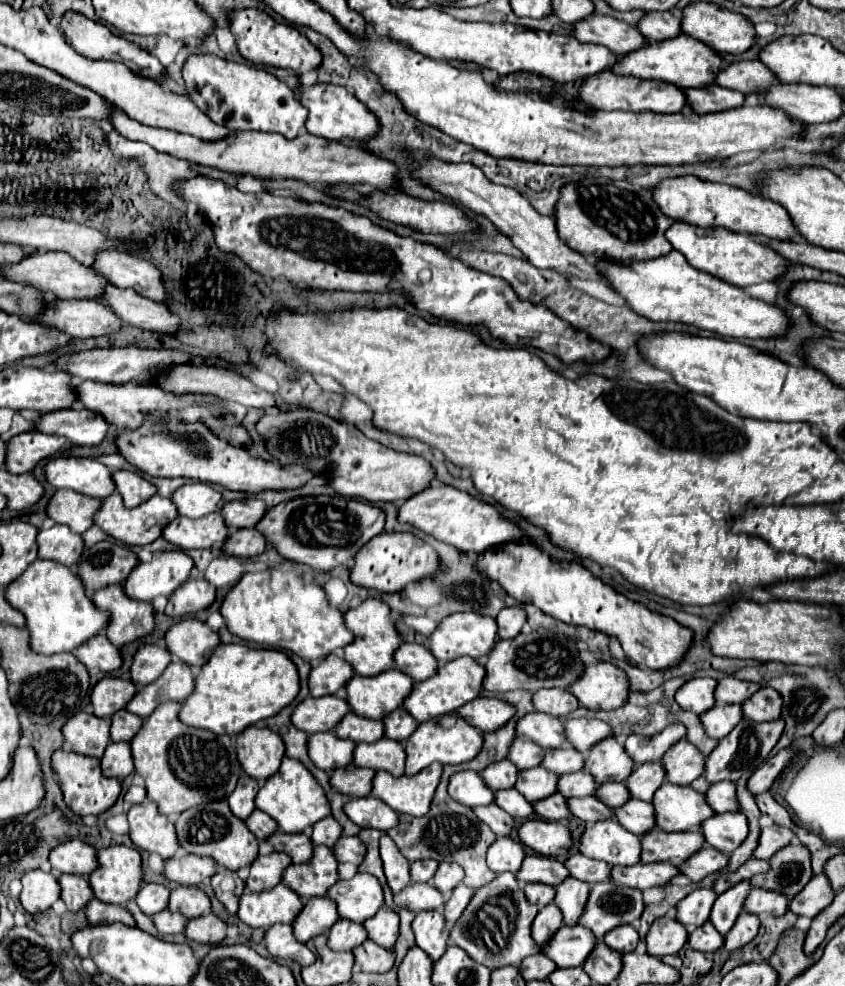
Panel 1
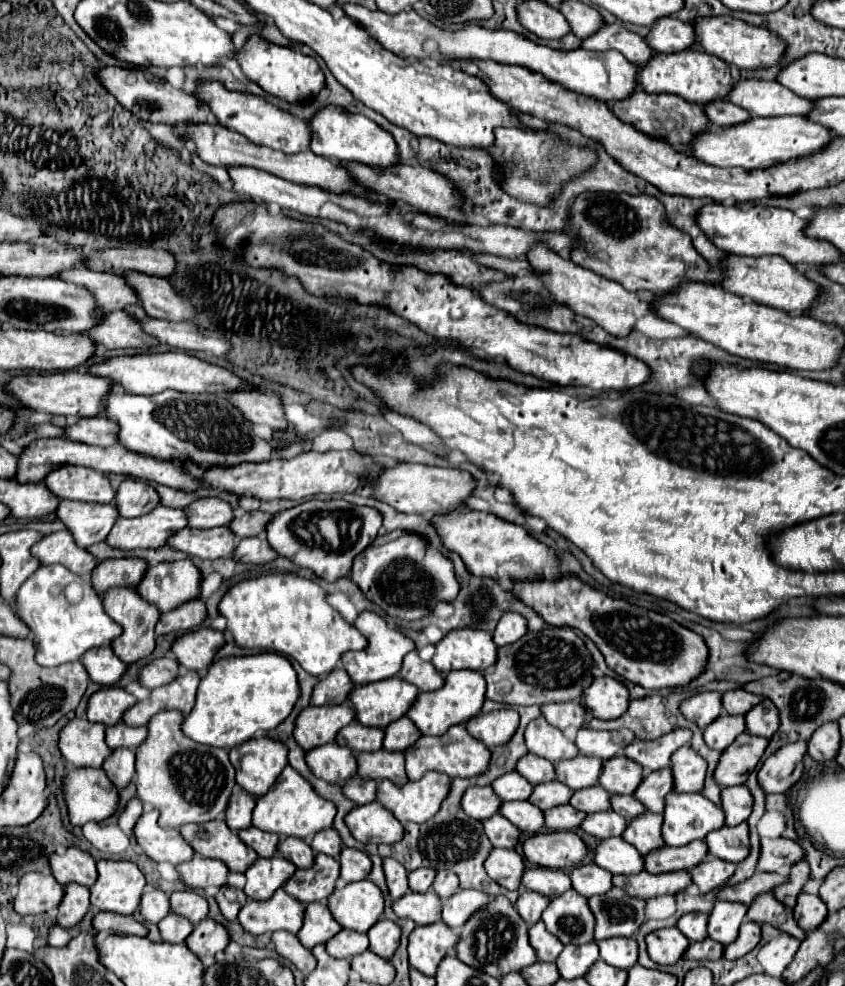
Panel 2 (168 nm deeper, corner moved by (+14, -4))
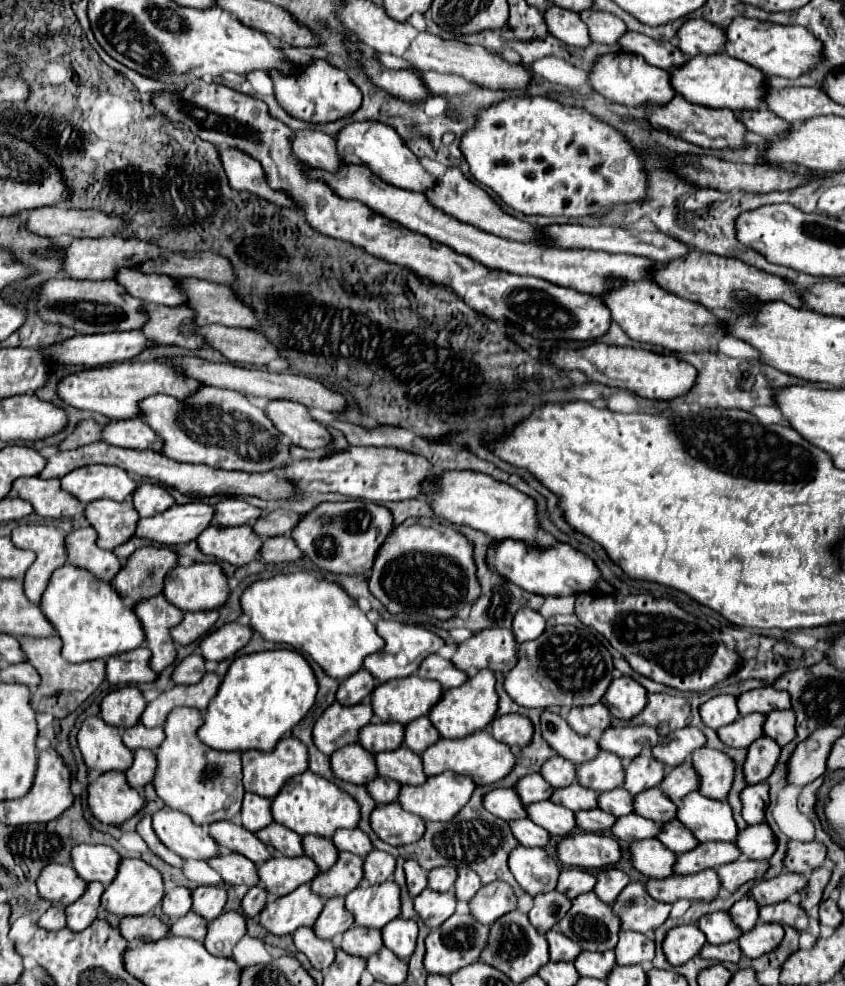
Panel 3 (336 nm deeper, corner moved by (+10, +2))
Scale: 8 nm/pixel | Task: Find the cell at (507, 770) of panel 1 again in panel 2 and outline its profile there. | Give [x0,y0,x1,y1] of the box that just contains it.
[492,771,534,801]

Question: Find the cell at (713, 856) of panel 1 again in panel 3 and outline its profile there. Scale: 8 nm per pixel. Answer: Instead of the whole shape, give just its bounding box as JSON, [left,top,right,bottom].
[716,859,768,893]

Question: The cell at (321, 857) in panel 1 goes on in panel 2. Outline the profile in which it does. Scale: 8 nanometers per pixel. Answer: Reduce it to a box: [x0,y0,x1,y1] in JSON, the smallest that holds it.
[284,853,340,903]

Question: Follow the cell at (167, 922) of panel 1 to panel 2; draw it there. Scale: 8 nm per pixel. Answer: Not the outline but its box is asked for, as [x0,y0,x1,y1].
[160,913,194,943]

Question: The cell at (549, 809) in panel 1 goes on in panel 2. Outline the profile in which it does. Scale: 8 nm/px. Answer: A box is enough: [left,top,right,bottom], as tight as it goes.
[546,805,586,831]

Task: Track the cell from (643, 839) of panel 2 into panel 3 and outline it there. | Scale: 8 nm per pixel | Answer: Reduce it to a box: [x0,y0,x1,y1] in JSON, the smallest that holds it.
[656,821,698,853]

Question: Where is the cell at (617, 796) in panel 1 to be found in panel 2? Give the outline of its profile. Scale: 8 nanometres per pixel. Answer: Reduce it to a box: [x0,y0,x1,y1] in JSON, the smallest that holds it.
[612,795,646,821]

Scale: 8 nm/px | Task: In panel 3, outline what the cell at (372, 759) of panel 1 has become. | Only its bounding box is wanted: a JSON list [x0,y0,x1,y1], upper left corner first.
[374,747,426,785]

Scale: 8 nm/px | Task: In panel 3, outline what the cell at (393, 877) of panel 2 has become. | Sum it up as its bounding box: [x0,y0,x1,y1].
[404,859,426,897]

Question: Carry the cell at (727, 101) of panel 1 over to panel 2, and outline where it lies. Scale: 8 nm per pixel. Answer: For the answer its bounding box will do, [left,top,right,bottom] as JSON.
[704,99,752,129]

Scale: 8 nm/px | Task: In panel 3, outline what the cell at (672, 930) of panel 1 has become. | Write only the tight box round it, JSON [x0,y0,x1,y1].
[662,925,706,965]

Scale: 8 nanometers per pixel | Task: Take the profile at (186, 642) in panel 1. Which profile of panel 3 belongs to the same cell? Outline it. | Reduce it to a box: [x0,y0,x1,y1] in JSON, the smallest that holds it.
[200,623,252,661]

